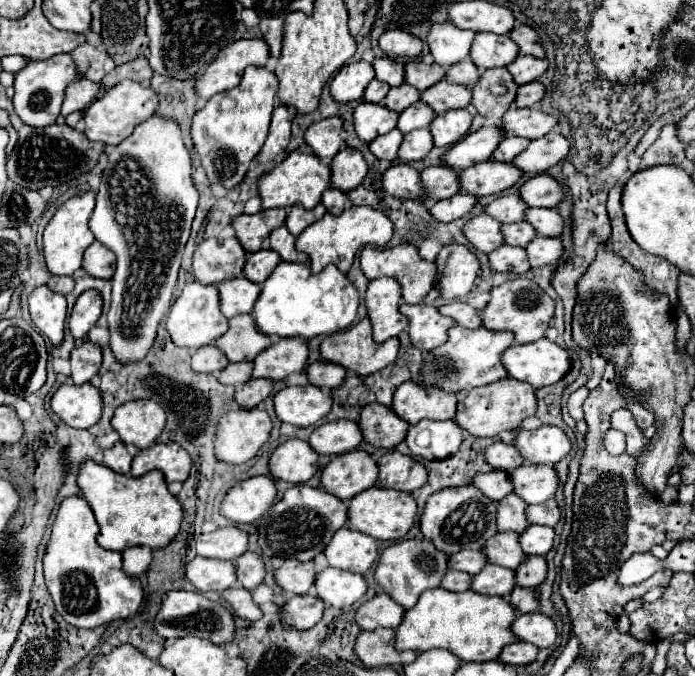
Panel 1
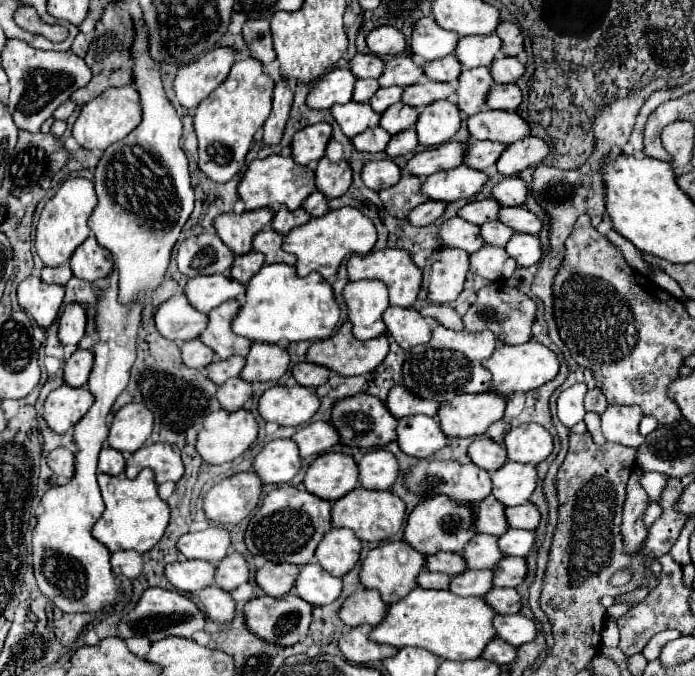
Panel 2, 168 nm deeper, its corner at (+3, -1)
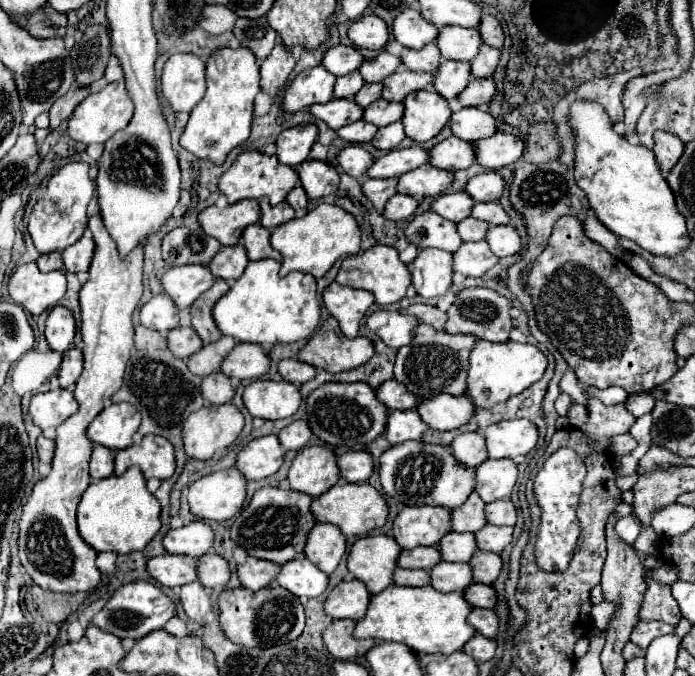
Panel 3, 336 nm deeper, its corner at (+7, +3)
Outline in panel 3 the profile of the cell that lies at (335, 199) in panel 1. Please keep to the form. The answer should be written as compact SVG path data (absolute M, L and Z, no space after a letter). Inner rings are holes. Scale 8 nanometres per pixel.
M300 182L294 186L292 192L288 192L286 202L288 202L296 212L302 212L302 210L306 208L306 204L308 204L308 196L306 196L306 192L304 192L304 188L302 188Z

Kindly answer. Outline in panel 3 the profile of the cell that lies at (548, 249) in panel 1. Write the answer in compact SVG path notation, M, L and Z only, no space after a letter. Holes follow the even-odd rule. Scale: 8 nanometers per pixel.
M510 224L490 226L488 234L486 234L486 242L498 258L512 256L512 254L520 252L520 236Z

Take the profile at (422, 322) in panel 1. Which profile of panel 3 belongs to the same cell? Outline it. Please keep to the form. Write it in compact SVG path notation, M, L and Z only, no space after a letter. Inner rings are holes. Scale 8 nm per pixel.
M378 310L366 318L366 328L380 336L380 340L392 350L398 350L412 342L416 324L418 320L414 316L400 314L398 310Z

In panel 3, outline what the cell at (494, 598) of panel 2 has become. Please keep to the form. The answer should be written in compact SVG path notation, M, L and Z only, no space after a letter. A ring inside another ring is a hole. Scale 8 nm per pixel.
M470 584L468 590L464 590L464 598L474 608L494 608L496 604L496 592L486 584Z

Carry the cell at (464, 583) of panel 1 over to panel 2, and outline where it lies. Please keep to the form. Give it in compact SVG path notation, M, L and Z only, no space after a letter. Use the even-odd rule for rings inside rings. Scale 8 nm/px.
M426 570L424 574L420 574L420 586L422 588L434 588L434 590L446 590L450 586L450 576L448 574L438 574L438 572L430 572Z

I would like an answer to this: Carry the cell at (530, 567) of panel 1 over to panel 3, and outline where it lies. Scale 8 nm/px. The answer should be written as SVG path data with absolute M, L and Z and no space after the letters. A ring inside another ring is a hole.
M480 550L470 558L468 564L472 566L472 582L480 582L480 584L492 584L502 568L498 554L488 554Z

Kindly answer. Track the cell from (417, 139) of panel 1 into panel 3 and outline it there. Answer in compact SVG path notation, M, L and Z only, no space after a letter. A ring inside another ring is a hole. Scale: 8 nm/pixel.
M394 122L394 124L388 124L384 128L378 128L376 138L372 138L372 144L378 150L394 150L404 138L406 138L406 134L404 134L402 122Z

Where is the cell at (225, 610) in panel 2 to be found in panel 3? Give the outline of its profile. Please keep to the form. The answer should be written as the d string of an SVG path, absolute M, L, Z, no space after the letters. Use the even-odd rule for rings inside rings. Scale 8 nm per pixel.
M198 580L182 586L178 598L180 598L180 604L182 604L182 608L190 620L202 622L204 616L212 610L210 596L206 594L206 590L200 586Z

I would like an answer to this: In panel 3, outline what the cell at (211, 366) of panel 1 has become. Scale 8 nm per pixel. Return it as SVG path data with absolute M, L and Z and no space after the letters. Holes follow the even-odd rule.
M172 328L168 332L168 348L176 358L188 358L188 354L194 354L202 348L204 344L200 342L200 336L192 328Z

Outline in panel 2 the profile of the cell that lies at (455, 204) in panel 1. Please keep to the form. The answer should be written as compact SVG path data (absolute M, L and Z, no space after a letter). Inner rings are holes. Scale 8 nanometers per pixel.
M428 200L428 202L420 204L418 208L414 208L408 214L408 220L414 226L428 226L428 224L436 222L444 212L446 212L446 202L432 202L432 200Z

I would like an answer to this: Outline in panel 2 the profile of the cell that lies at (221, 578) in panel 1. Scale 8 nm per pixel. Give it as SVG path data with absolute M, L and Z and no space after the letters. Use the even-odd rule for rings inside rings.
M180 560L166 566L168 582L182 592L198 592L214 584L216 566L204 560Z

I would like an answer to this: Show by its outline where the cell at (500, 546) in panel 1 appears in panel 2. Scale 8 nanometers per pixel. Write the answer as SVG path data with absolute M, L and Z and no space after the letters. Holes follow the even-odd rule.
M476 534L476 538L472 538L468 542L468 546L464 548L462 556L468 562L468 568L478 570L478 568L496 568L496 562L500 562L500 558L504 554L500 554L498 548L498 536L492 534Z

